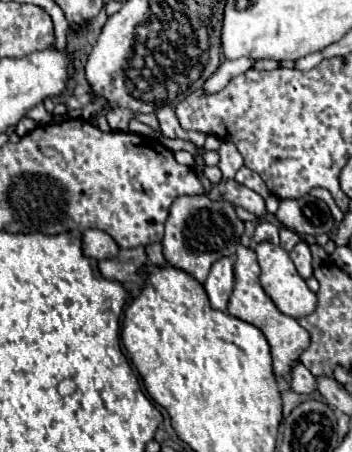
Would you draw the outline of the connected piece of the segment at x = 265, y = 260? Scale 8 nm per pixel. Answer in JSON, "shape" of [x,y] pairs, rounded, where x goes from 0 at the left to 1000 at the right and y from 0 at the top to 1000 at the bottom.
{"shape":[[[741,535],[724,544],[724,558],[730,558],[730,575],[736,575],[736,588],[741,588],[741,633],[753,642],[753,650],[776,664],[776,673],[815,699],[849,708],[861,699],[878,699],[889,695],[889,686],[901,681],[901,655],[895,646],[878,642],[878,633],[866,628],[866,619],[849,611],[849,602],[838,597],[838,584],[827,580],[821,562],[798,549],[798,544],[781,544],[770,535]]]}

